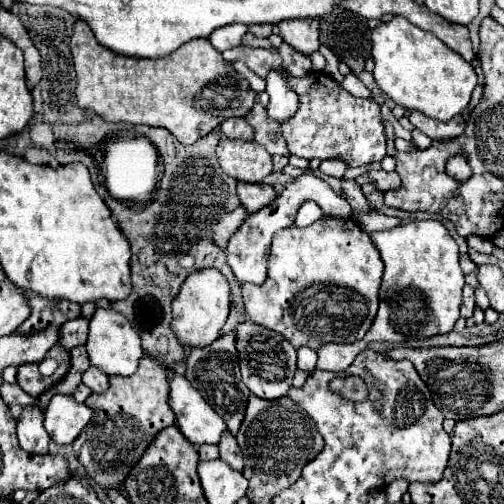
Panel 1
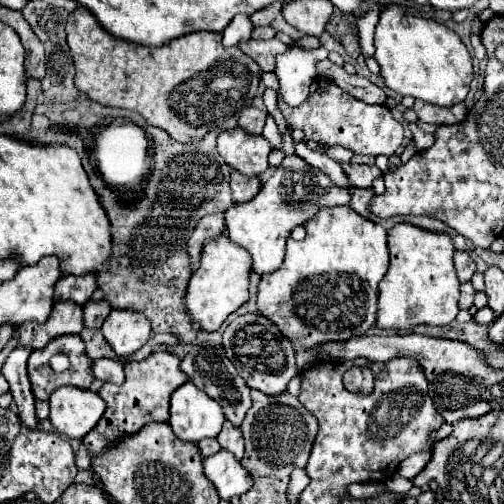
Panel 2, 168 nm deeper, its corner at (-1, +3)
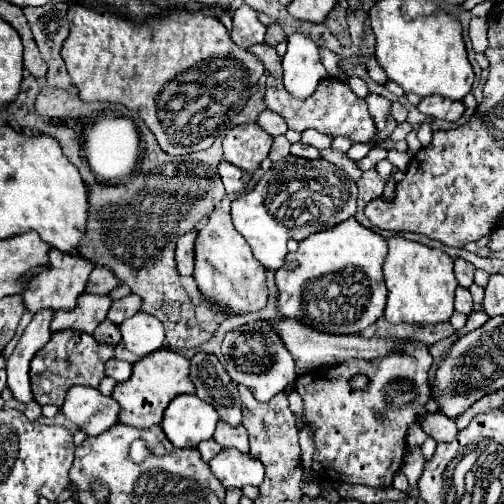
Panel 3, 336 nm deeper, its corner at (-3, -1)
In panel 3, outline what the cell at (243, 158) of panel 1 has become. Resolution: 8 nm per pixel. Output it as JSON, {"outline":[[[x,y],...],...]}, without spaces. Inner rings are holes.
{"outline":[[[256,122],[240,124],[230,128],[224,136],[224,160],[252,174],[268,156],[270,146],[272,136],[264,132]]]}

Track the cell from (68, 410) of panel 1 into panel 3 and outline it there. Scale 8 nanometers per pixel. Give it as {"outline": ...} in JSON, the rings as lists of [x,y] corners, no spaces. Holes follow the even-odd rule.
{"outline":[[[72,386],[62,410],[88,436],[98,436],[118,422],[120,406],[112,396],[104,396],[96,388]]]}

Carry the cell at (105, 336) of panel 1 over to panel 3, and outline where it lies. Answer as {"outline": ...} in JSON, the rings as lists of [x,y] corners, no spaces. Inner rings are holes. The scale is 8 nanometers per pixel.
{"outline":[[[138,312],[120,324],[124,346],[136,356],[148,356],[164,346],[164,326],[156,316]]]}

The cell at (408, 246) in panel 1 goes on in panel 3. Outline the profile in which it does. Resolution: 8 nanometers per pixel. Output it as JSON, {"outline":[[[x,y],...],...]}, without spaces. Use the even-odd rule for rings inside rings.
{"outline":[[[402,236],[388,240],[388,256],[384,262],[384,278],[388,286],[388,302],[384,318],[392,324],[414,322],[414,324],[436,324],[446,322],[454,312],[454,260],[436,248],[422,246]]]}

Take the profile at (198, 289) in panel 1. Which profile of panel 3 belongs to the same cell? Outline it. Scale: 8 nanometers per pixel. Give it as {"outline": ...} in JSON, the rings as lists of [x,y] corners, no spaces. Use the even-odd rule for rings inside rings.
{"outline":[[[214,210],[198,230],[194,244],[194,280],[208,304],[226,304],[232,314],[258,312],[268,302],[266,268],[254,258],[248,242],[236,232],[228,212]]]}

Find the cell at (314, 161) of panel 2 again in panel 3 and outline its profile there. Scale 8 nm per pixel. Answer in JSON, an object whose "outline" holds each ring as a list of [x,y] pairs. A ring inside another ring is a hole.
{"outline":[[[302,142],[292,144],[290,154],[292,154],[292,156],[300,156],[300,158],[308,158],[308,160],[316,160],[316,158],[320,158],[318,148],[314,148],[314,146],[310,146],[310,144],[302,144]]]}

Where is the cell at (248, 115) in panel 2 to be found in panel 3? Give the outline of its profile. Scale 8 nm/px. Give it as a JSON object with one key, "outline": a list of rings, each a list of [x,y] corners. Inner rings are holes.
{"outline":[[[264,110],[260,116],[258,116],[258,124],[270,134],[270,136],[282,136],[286,134],[288,126],[284,122],[284,118],[272,110]]]}

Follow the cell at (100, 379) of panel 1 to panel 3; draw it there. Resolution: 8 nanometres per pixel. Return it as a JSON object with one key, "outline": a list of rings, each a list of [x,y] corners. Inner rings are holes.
{"outline":[[[112,358],[106,362],[106,376],[114,378],[116,382],[126,382],[132,374],[132,364],[130,362],[124,362],[124,360],[118,360],[118,358]]]}

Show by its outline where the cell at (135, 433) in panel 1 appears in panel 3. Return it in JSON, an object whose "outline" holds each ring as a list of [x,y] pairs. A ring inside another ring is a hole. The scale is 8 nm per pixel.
{"outline":[[[160,348],[138,360],[134,364],[130,380],[116,384],[112,392],[112,398],[120,404],[120,416],[118,416],[120,422],[138,428],[160,424],[164,410],[172,398],[176,398],[178,394],[194,394],[194,384],[188,374],[190,374],[190,360],[166,348]]]}

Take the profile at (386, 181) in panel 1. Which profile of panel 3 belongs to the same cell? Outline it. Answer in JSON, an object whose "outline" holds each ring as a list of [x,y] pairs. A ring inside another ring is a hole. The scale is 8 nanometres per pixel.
{"outline":[[[326,148],[326,150],[320,150],[320,156],[322,156],[324,160],[328,160],[328,162],[332,162],[336,168],[348,172],[348,176],[352,176],[354,182],[362,176],[362,170],[356,166],[356,162],[352,162],[352,160],[350,160],[346,154],[342,154],[342,152],[336,152],[336,150],[332,150],[332,148]]]}

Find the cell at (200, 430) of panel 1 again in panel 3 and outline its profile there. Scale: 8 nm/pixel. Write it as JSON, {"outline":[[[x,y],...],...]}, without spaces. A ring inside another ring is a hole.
{"outline":[[[176,396],[168,408],[164,410],[164,418],[160,422],[160,428],[164,430],[166,438],[176,446],[176,448],[194,448],[198,446],[202,440],[208,440],[212,438],[214,434],[214,428],[216,428],[216,422],[218,422],[218,414],[214,412],[214,408],[200,400],[198,396]]]}

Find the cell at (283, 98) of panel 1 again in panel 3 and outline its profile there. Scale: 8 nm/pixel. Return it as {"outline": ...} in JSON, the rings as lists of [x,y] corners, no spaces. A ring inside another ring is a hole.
{"outline":[[[304,34],[288,36],[288,50],[282,60],[284,86],[296,98],[308,98],[320,80],[324,80],[326,68],[320,60],[318,44]]]}

